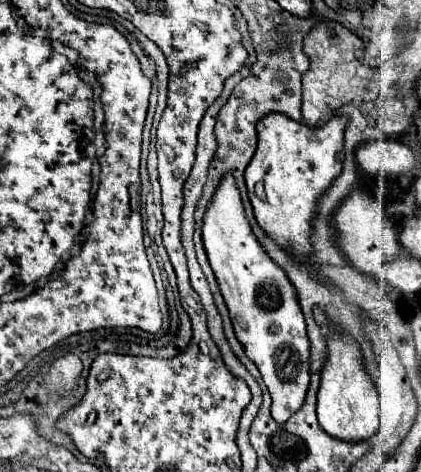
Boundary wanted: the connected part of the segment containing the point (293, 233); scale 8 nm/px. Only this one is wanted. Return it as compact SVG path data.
M276 112L266 114L256 124L258 146L244 172L248 196L258 224L294 256L310 254L310 228L318 198L342 170L346 124L348 116L332 116L328 122L310 128Z

